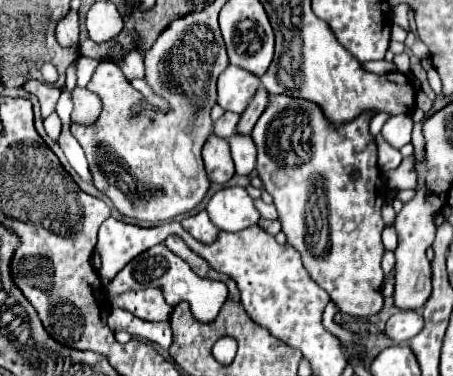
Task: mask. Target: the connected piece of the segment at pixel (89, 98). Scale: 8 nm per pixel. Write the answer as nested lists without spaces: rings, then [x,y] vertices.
[[[76,89],[74,93],[74,111],[72,111],[72,121],[74,123],[92,123],[96,121],[102,105],[94,93],[88,89]]]

